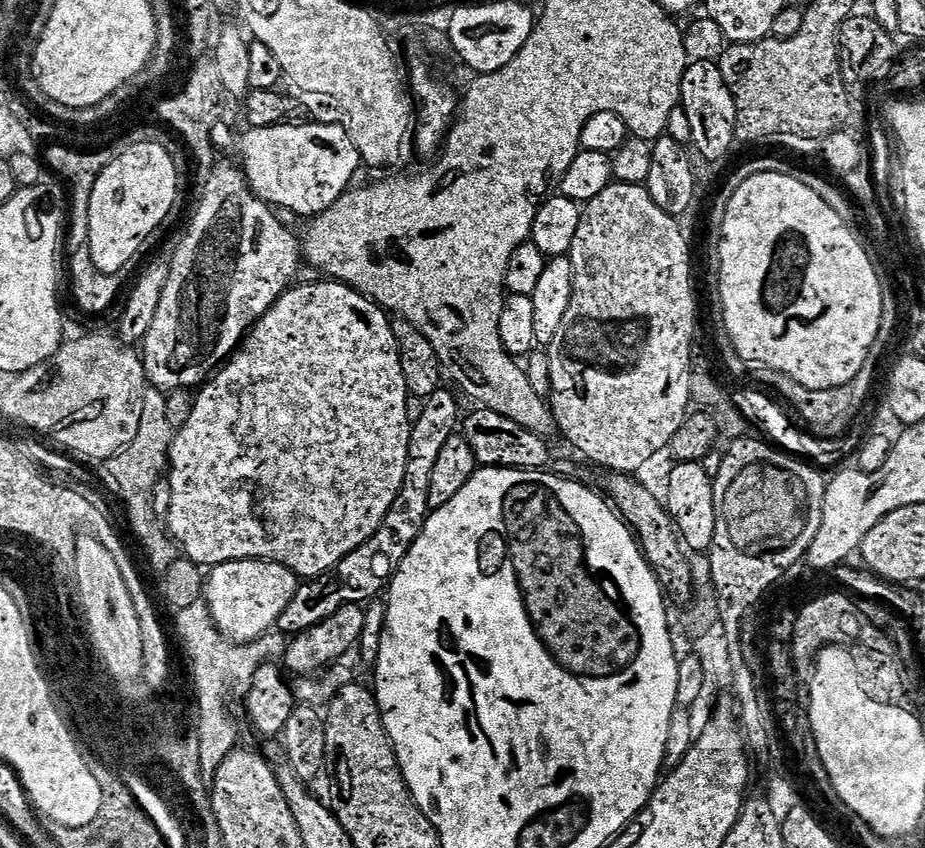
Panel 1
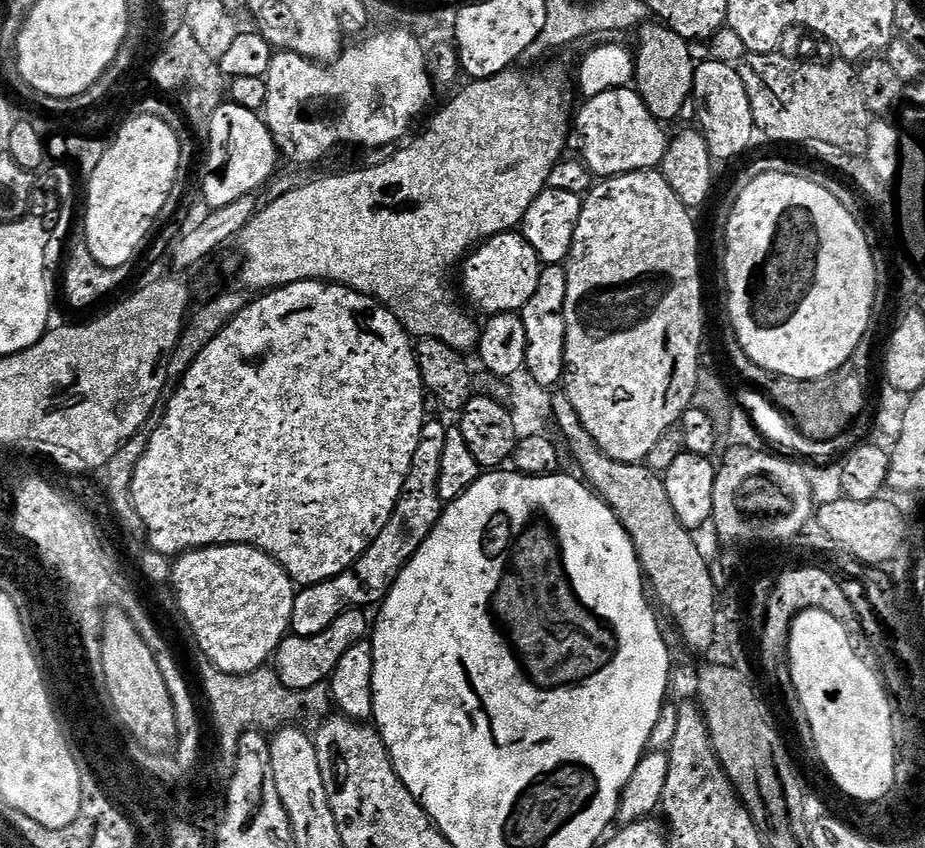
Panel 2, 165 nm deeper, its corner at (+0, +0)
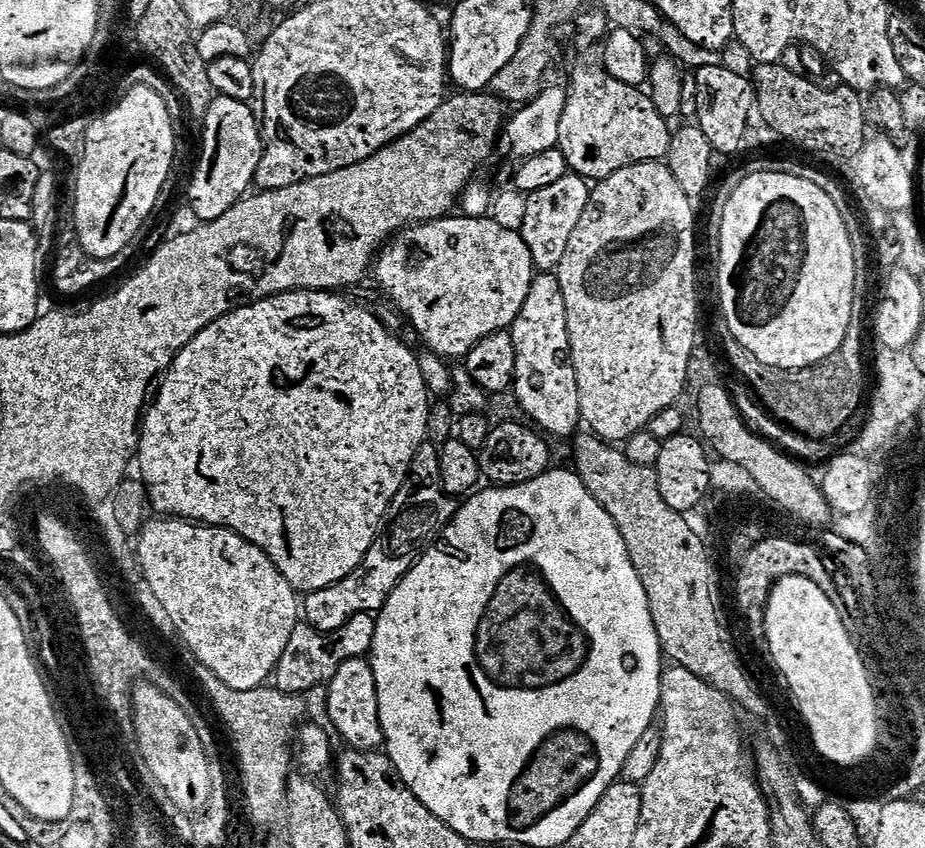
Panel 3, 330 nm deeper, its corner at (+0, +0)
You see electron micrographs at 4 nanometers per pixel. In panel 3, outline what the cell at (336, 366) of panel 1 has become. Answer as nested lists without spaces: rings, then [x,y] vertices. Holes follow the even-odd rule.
[[[332,290],[280,292],[277,296],[267,296],[264,300],[253,300],[245,303],[243,306],[237,306],[231,312],[227,312],[226,315],[219,316],[217,320],[212,321],[211,324],[203,328],[176,355],[174,362],[159,381],[158,389],[160,388],[160,393],[157,396],[155,393],[154,399],[147,405],[142,417],[142,427],[138,432],[138,460],[140,456],[140,472],[138,472],[138,476],[145,486],[147,503],[150,505],[151,511],[164,518],[191,520],[197,524],[211,524],[213,528],[229,528],[230,531],[236,532],[242,538],[249,540],[254,546],[261,548],[270,558],[270,562],[274,562],[274,566],[282,574],[282,578],[286,578],[286,582],[290,582],[290,586],[295,588],[297,593],[300,594],[322,590],[326,586],[334,586],[334,582],[342,582],[342,578],[346,578],[346,574],[353,572],[362,562],[362,558],[366,558],[366,550],[370,550],[370,546],[376,541],[377,536],[380,535],[394,494],[398,494],[402,482],[408,477],[408,471],[414,462],[414,454],[426,443],[427,436],[424,435],[428,432],[428,400],[430,401],[430,393],[428,387],[424,385],[417,353],[415,351],[412,353],[398,337],[391,336],[388,333],[387,326],[370,309],[363,308],[362,305],[355,304],[354,301],[347,300],[344,296],[347,295],[337,294]]]

